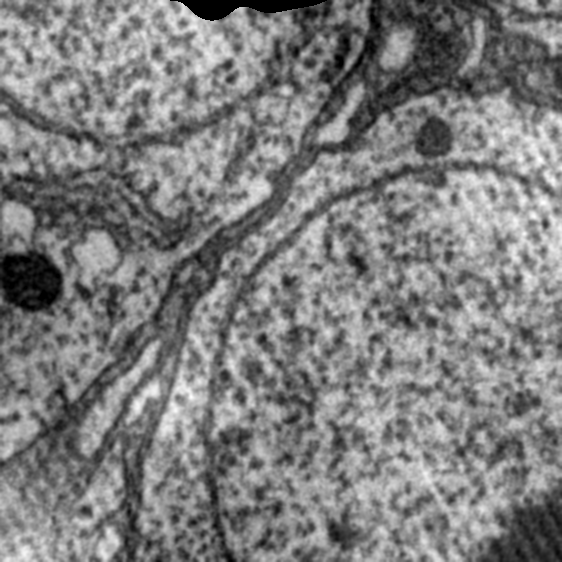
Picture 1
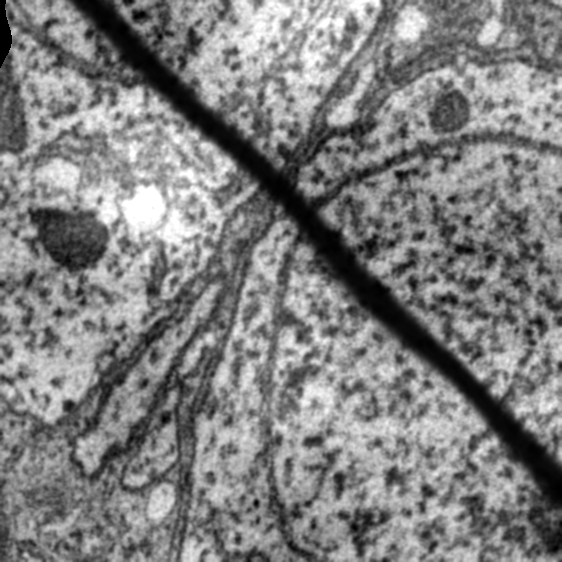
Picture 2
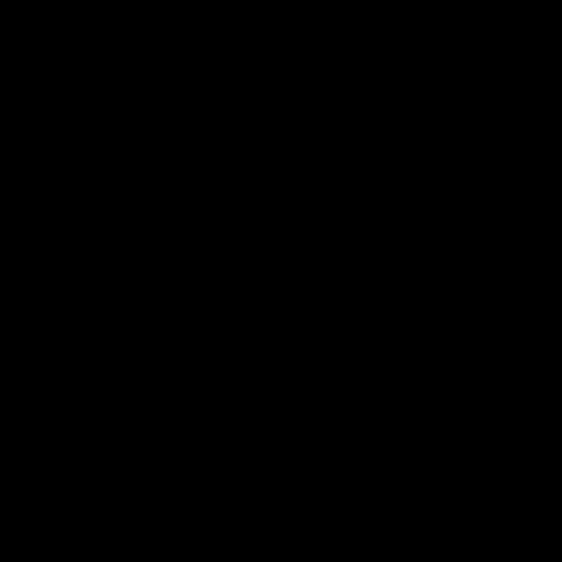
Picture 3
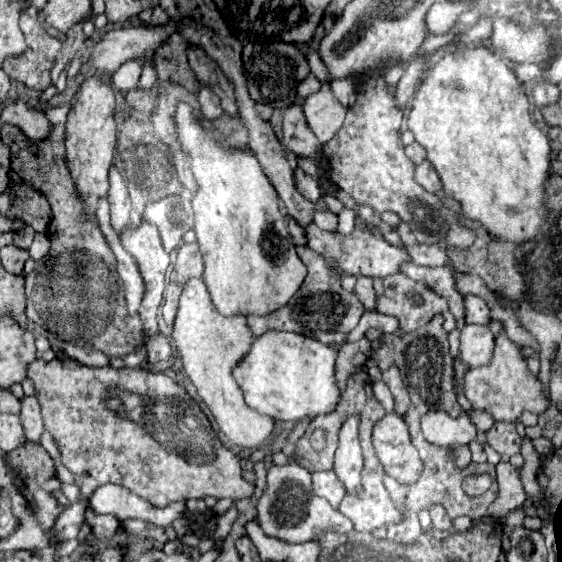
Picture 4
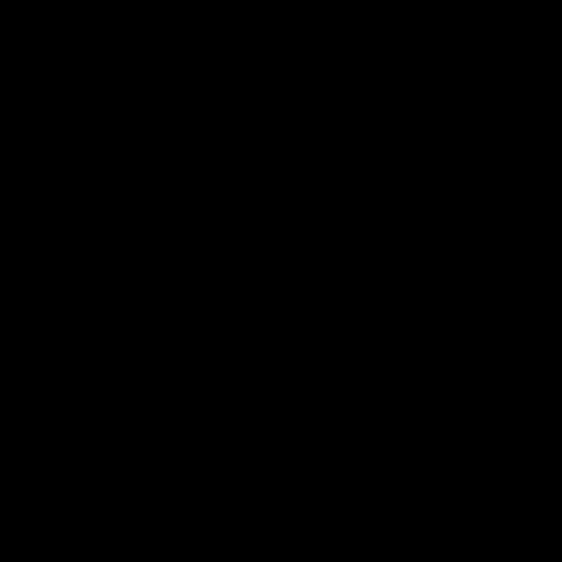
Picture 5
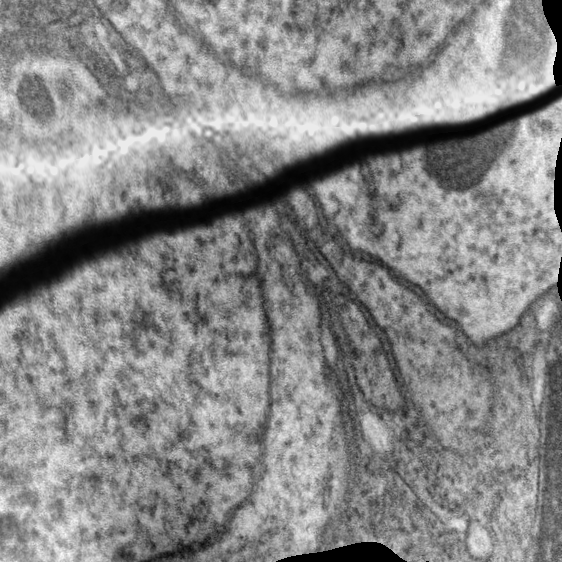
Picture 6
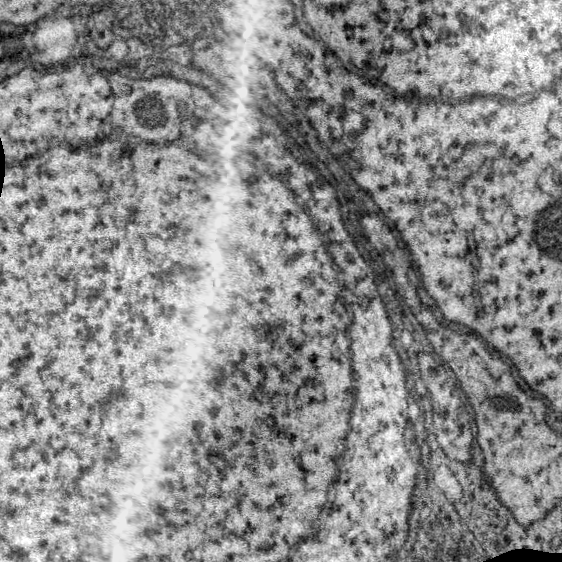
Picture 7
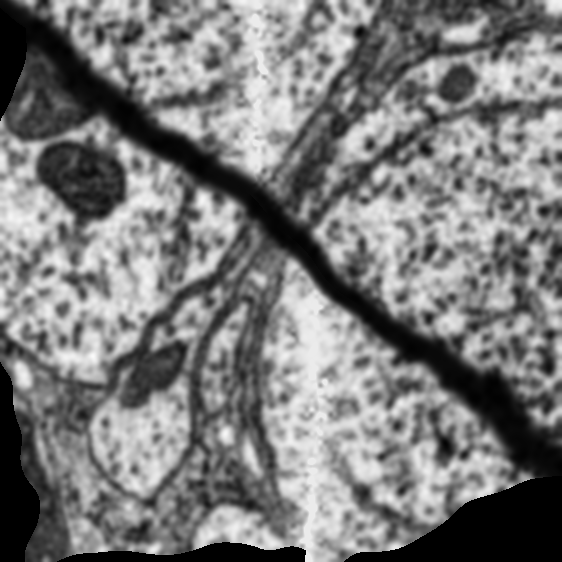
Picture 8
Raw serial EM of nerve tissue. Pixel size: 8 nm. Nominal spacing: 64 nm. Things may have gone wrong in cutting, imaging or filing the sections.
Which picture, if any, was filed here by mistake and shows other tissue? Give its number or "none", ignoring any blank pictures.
4

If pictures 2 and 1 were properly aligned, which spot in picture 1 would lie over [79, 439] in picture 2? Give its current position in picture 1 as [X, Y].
[30, 477]

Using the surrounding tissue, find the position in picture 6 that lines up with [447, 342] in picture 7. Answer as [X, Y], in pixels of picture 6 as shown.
[353, 275]

